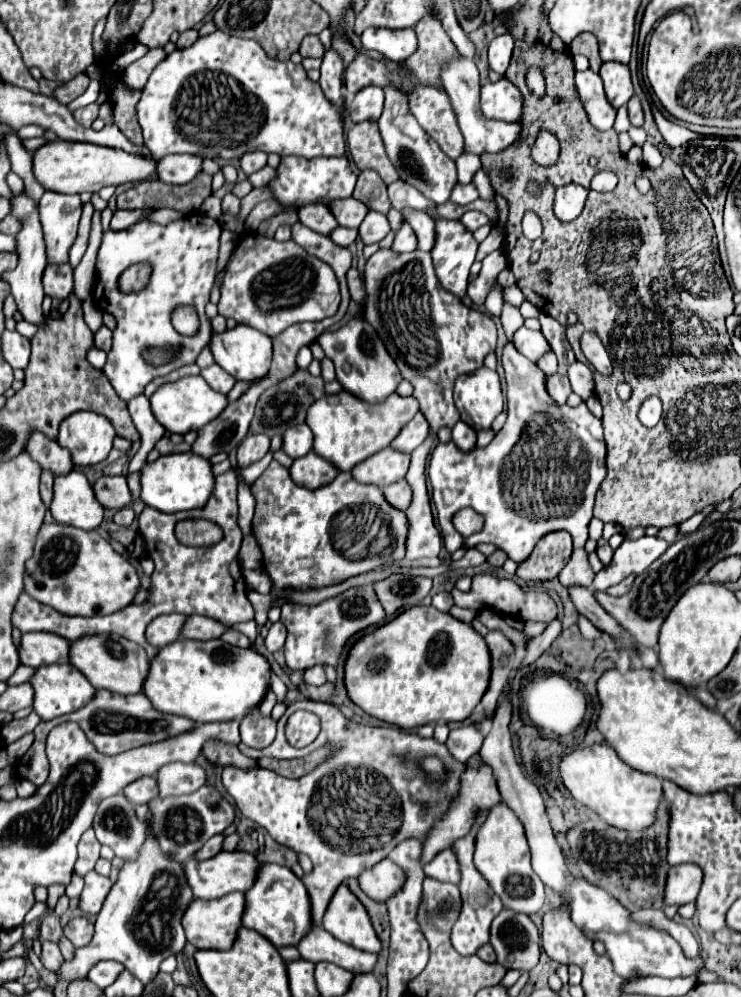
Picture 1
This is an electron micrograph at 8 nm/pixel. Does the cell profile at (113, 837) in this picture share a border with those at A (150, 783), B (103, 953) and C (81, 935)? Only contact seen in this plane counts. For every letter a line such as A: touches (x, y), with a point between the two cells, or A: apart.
A: touches (128, 799)
B: touches (140, 850)
C: apart

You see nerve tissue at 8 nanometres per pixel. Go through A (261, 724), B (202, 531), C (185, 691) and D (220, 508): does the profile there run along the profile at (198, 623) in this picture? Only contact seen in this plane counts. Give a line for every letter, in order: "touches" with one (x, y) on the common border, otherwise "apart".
A: apart
B: apart
C: touches (199, 639)
D: touches (208, 619)

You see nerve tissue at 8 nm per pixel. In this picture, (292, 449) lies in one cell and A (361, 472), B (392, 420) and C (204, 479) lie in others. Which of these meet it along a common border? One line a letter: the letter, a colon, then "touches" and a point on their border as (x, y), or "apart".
A: apart
B: touches (311, 432)
C: apart

